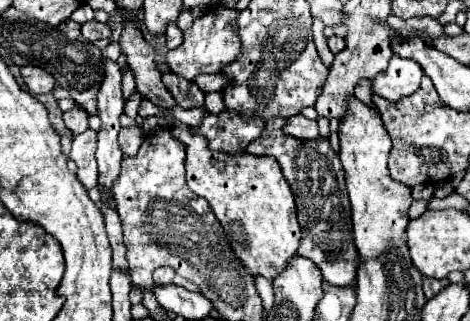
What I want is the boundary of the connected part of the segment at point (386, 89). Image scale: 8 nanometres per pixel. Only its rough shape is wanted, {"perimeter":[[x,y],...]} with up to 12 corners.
{"perimeter":[[394,54],[372,78],[372,94],[390,102],[418,90],[418,62]]}

